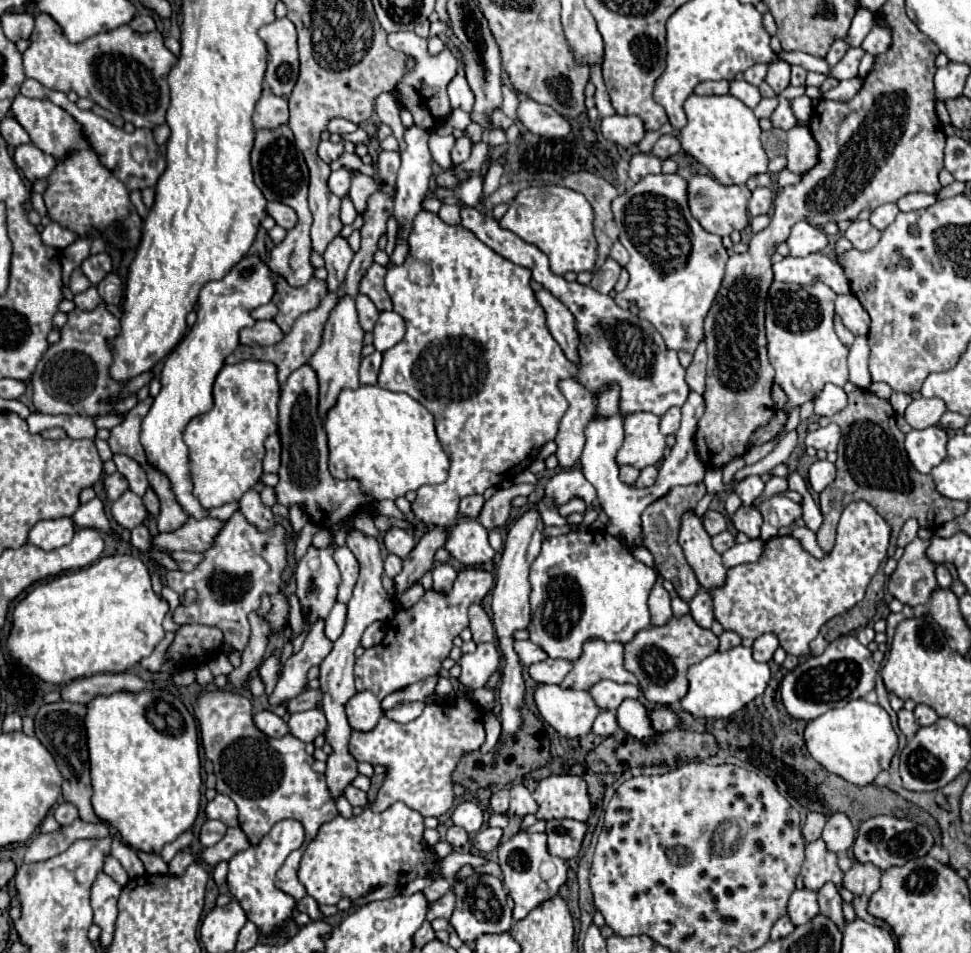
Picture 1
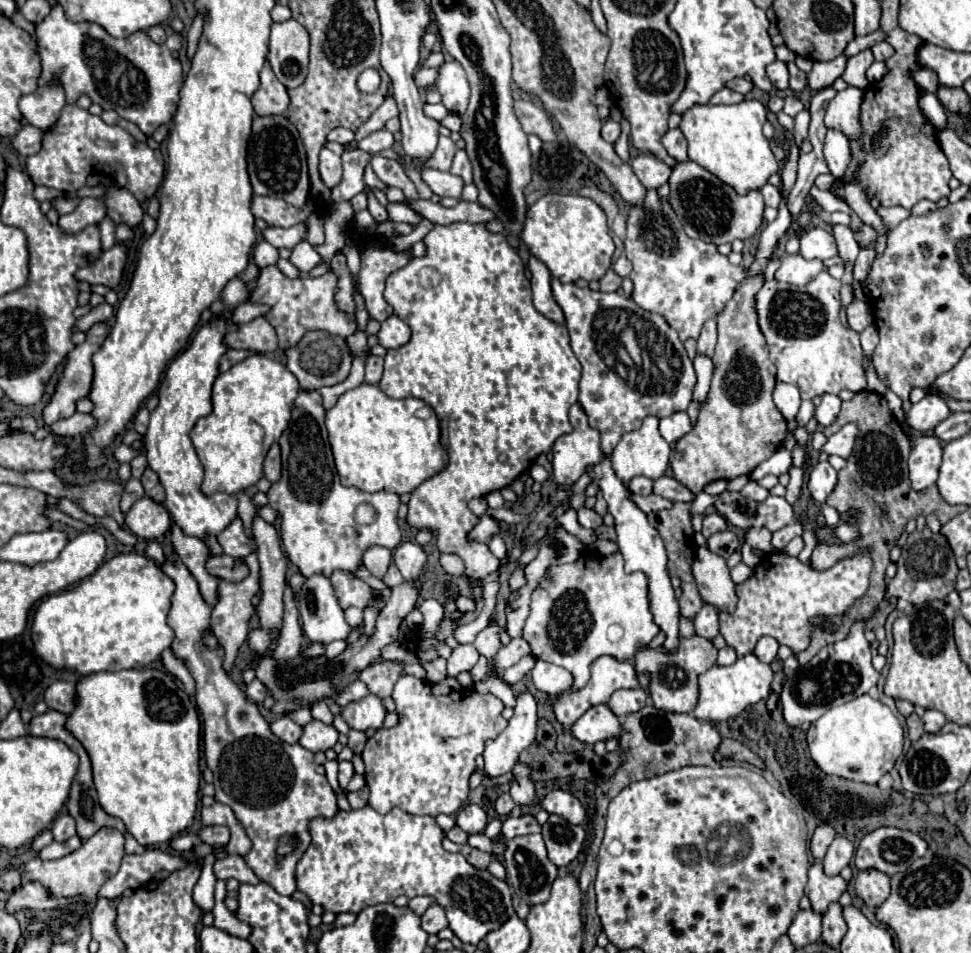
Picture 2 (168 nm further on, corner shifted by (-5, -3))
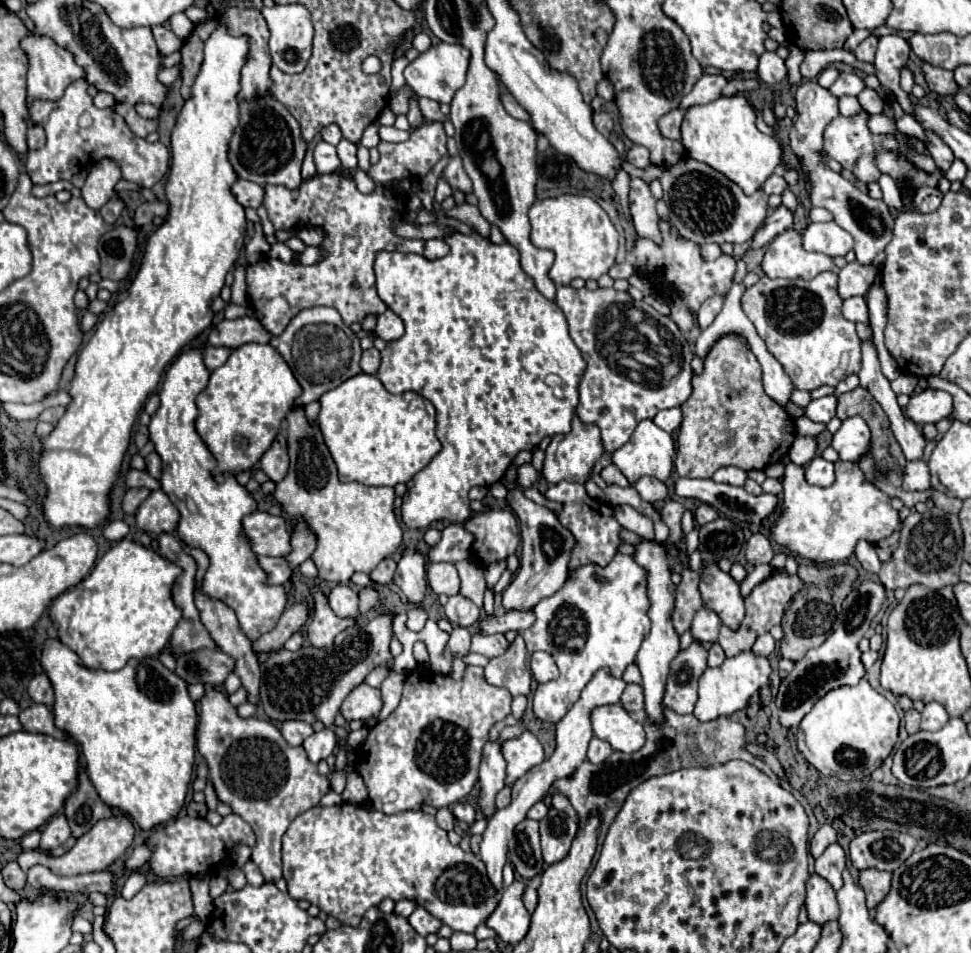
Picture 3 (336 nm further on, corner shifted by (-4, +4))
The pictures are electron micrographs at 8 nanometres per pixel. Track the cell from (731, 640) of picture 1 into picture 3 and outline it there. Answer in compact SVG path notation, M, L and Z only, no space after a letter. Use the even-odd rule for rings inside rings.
M714 643L714 645L710 647L710 651L708 651L708 667L718 667L718 665L722 665L724 659L726 659L726 657L724 657L722 647L720 647L718 643Z

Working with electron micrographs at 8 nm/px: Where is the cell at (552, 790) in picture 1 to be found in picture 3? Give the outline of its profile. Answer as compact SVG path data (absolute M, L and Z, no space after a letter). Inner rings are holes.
M562 793L552 795L552 807L554 807L554 809L558 809L558 811L564 811L568 817L572 817L574 821L578 821L578 815L574 813L574 807L570 805L570 801L568 801L568 797L566 797L566 795L562 795Z

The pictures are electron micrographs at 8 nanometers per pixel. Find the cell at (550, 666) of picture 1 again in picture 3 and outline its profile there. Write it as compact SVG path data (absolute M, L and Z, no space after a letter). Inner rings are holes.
M544 651L532 653L530 667L532 667L532 675L538 683L546 683L546 681L552 681L558 677L558 667L556 667L554 659L550 657L550 653L544 653Z

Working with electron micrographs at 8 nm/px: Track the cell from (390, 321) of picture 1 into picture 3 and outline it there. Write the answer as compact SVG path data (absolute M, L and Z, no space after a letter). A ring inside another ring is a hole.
M388 309L386 313L378 315L378 323L376 323L374 333L376 333L376 337L380 337L384 341L396 341L404 335L404 323L394 311Z

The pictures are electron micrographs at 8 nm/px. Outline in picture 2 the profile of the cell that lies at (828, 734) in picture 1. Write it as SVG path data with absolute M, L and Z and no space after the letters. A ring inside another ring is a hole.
M869 694L835 706L825 712L807 730L807 744L811 758L825 772L855 782L877 784L887 774L903 750L903 728L897 716Z

